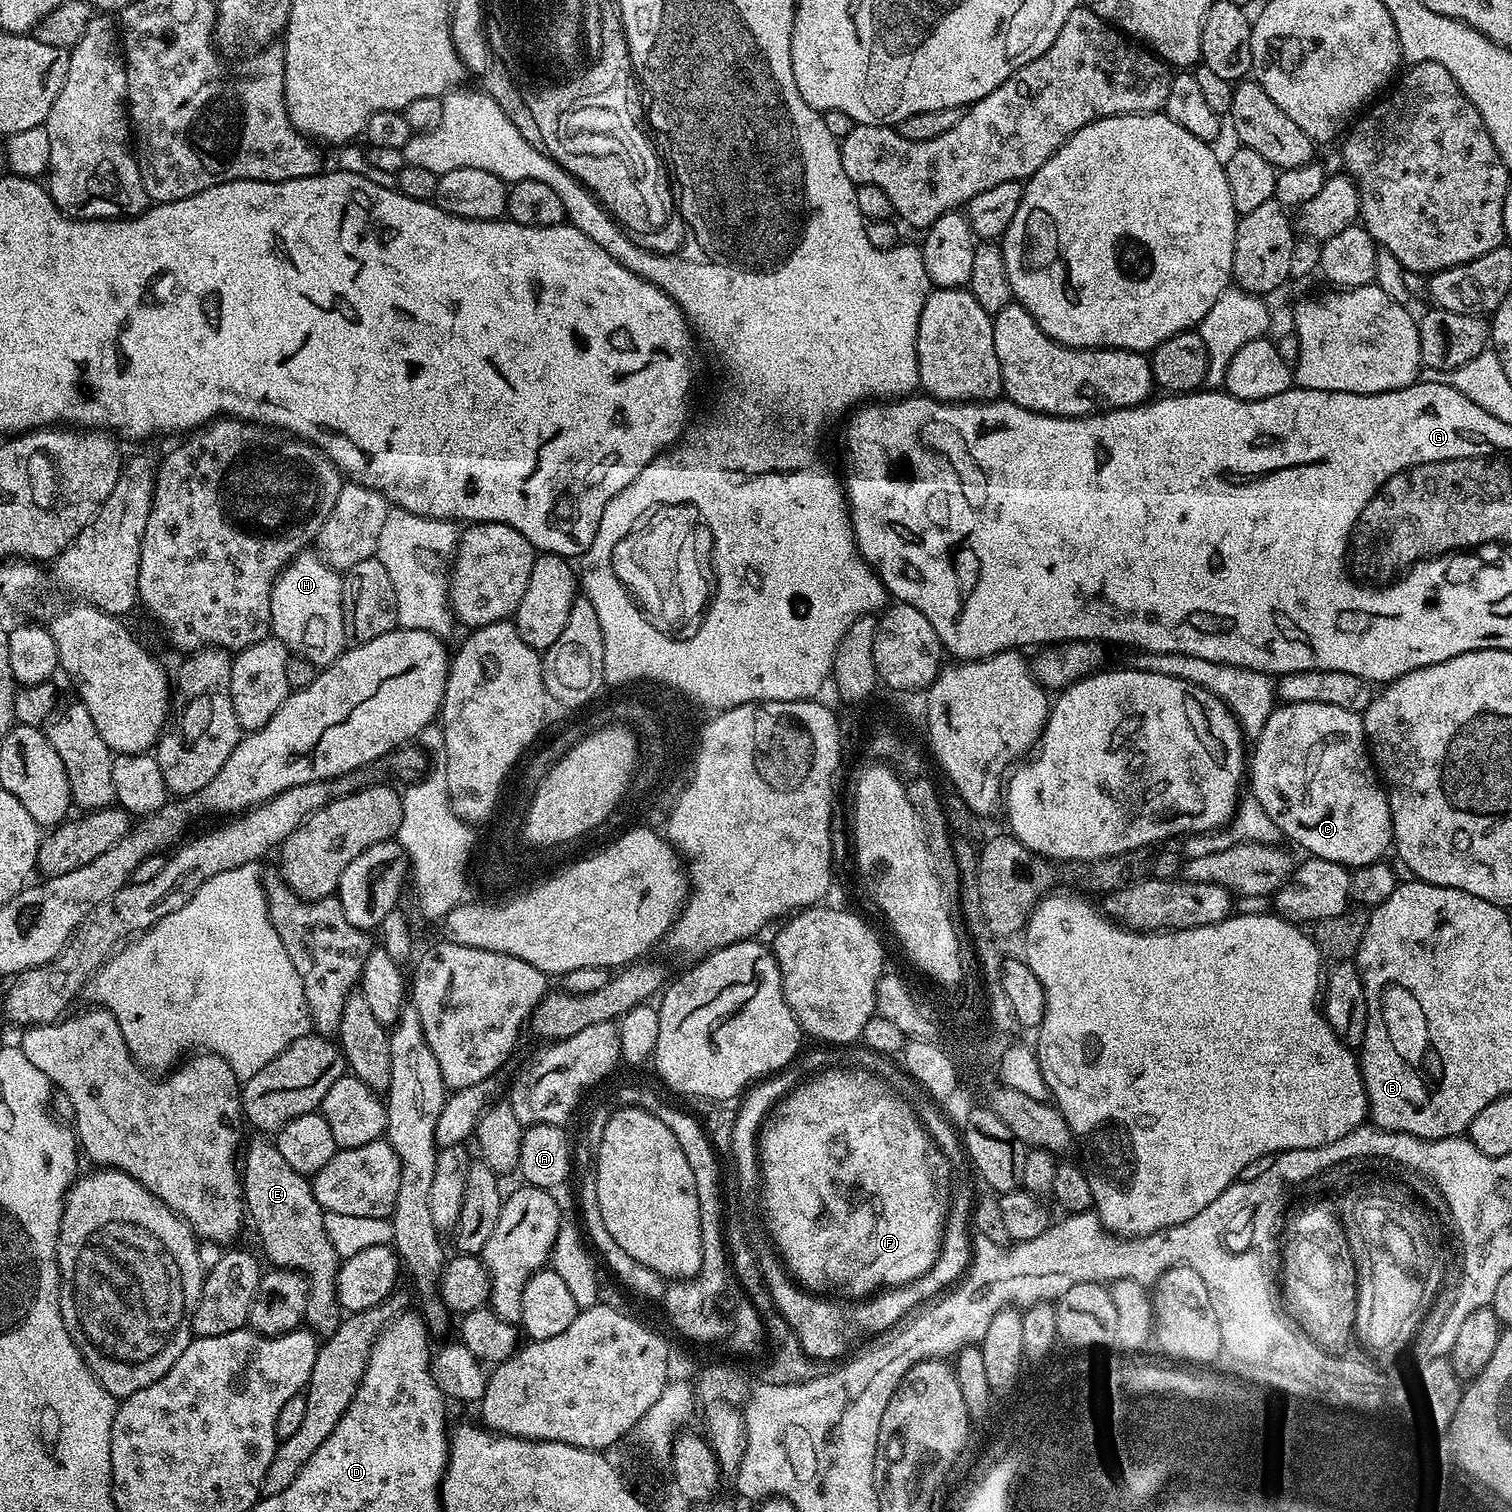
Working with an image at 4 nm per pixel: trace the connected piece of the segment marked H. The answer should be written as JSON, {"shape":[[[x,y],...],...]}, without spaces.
{"shape":[[[305,550],[284,566],[272,584],[270,594],[271,635],[288,647],[289,653],[301,656],[317,666],[335,662],[345,651],[344,615],[342,614],[341,573],[320,559],[315,551]]]}

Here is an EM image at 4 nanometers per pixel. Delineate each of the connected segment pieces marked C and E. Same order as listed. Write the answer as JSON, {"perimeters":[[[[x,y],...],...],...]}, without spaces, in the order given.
{"perimeters":[[[[1298,702],[1297,704],[1281,703],[1273,708],[1270,718],[1266,718],[1266,726],[1262,726],[1262,734],[1255,737],[1254,744],[1256,749],[1250,752],[1250,784],[1252,780],[1251,795],[1256,796],[1258,802],[1262,804],[1262,810],[1270,814],[1274,826],[1285,837],[1288,836],[1300,848],[1305,848],[1308,856],[1317,856],[1326,858],[1330,862],[1338,862],[1349,870],[1355,870],[1375,864],[1385,859],[1384,851],[1393,847],[1392,839],[1392,815],[1388,805],[1388,794],[1377,769],[1374,767],[1374,761],[1370,755],[1370,749],[1367,739],[1364,735],[1364,717],[1359,712],[1342,710],[1342,706],[1326,706],[1326,702]]],[[[256,1138],[260,1140],[247,1141],[246,1147],[242,1152],[242,1183],[244,1186],[244,1206],[246,1209],[246,1216],[249,1221],[256,1220],[256,1236],[260,1239],[260,1244],[264,1247],[264,1252],[273,1260],[275,1267],[280,1270],[287,1270],[290,1272],[298,1272],[308,1282],[308,1297],[306,1298],[306,1310],[304,1311],[303,1323],[307,1325],[311,1331],[315,1332],[317,1337],[326,1338],[330,1334],[334,1334],[334,1330],[339,1326],[342,1319],[342,1309],[336,1299],[336,1276],[339,1274],[342,1258],[334,1250],[334,1246],[330,1242],[330,1238],[326,1234],[326,1226],[324,1225],[325,1211],[321,1208],[319,1202],[314,1198],[312,1193],[312,1186],[309,1177],[298,1174],[298,1170],[293,1170],[289,1164],[286,1163],[286,1158],[282,1158],[282,1154],[278,1154],[275,1143],[266,1141],[264,1138]]]]}

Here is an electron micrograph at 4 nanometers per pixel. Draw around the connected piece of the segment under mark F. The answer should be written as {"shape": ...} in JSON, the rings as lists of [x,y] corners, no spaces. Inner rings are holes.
{"shape":[[[829,1067],[796,1085],[787,1096],[776,1101],[772,1111],[764,1118],[758,1137],[759,1183],[764,1186],[763,1223],[792,1222],[792,1246],[802,1254],[802,1286],[813,1294],[831,1294],[836,1298],[867,1298],[877,1290],[899,1288],[924,1276],[934,1266],[940,1253],[940,1243],[926,1236],[926,1224],[945,1226],[952,1203],[952,1168],[949,1157],[924,1131],[914,1108],[896,1095],[887,1084],[870,1072],[855,1068]]]}

